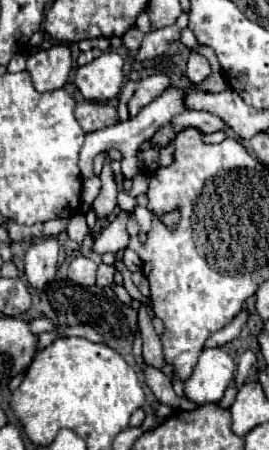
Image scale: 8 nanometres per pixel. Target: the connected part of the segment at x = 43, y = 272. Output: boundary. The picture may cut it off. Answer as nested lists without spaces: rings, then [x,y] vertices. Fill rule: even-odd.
[[[46,238],[44,242],[32,244],[28,248],[24,258],[24,274],[32,288],[44,290],[46,284],[54,280],[58,266],[58,252],[60,244],[56,242],[56,238]]]

